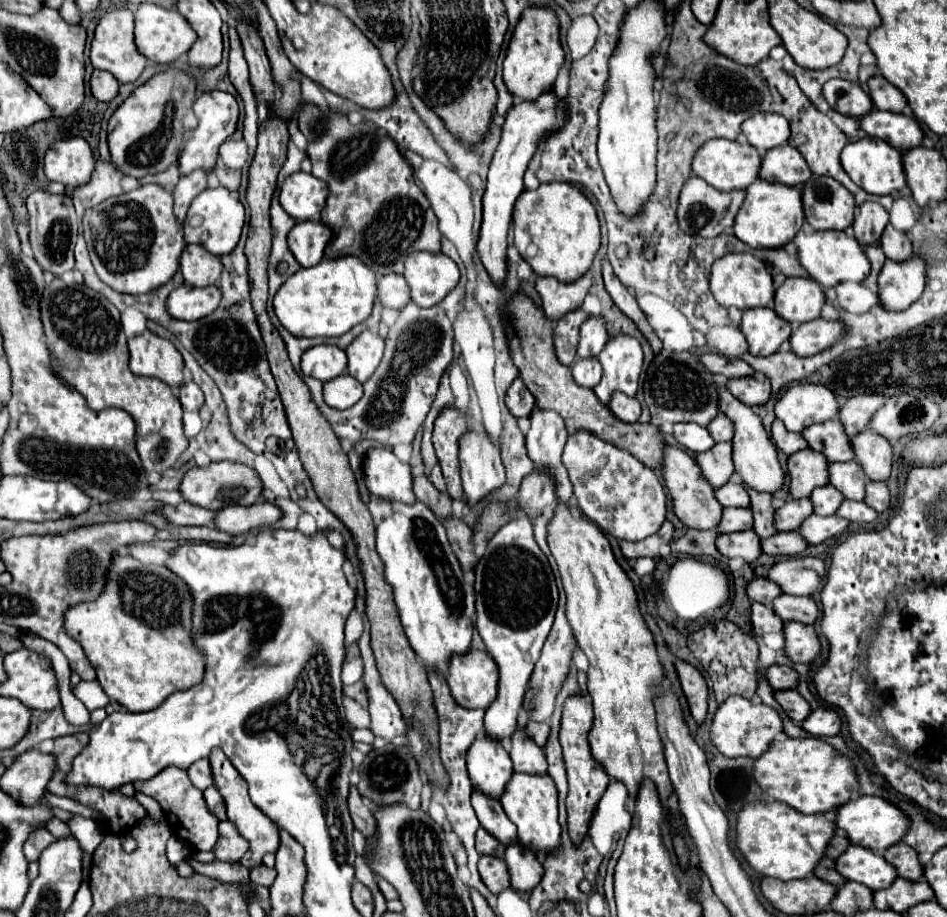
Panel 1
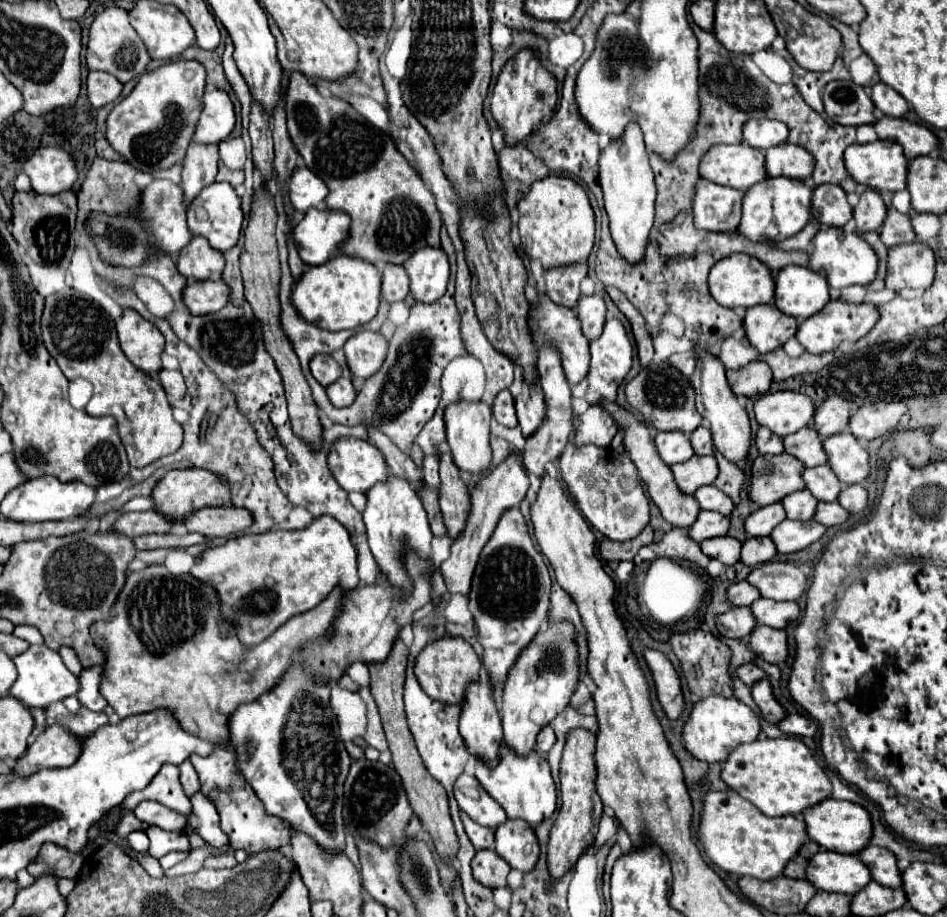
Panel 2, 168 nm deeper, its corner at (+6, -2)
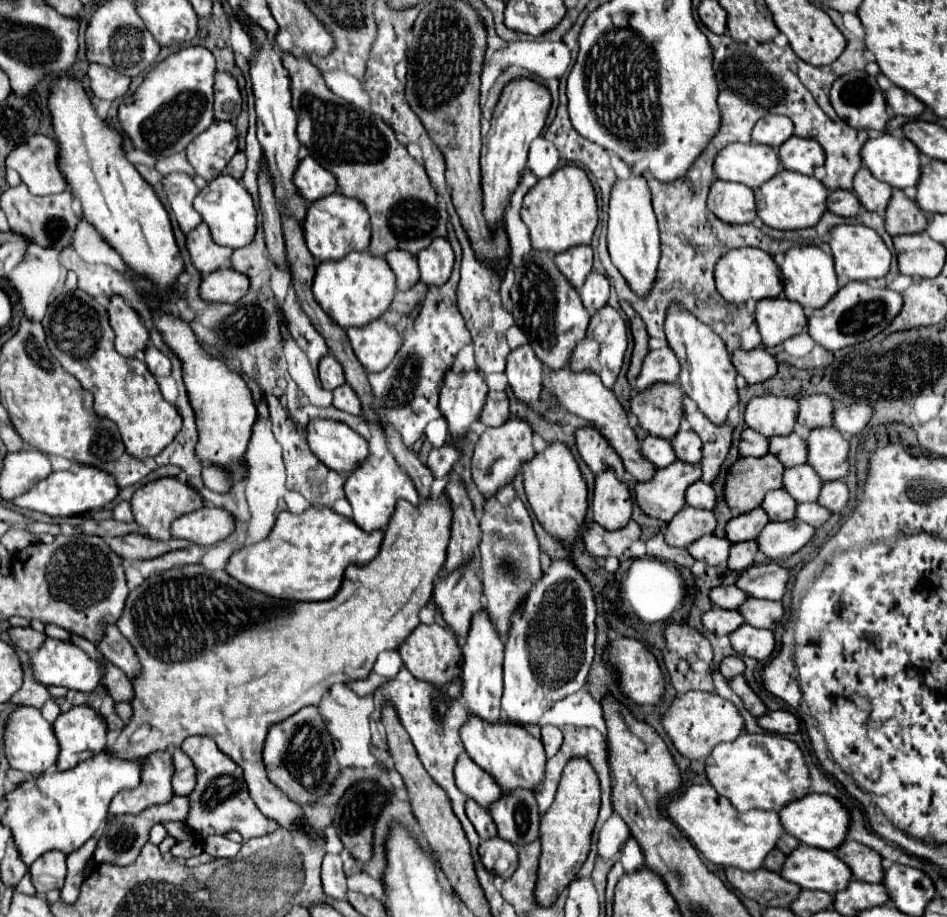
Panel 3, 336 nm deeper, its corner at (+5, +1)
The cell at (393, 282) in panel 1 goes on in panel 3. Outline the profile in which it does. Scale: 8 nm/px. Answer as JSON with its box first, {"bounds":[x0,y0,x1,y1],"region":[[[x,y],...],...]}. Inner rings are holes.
{"bounds":[385,248,419,290],"region":[[[397,248],[397,250],[387,252],[385,258],[387,258],[391,270],[397,276],[397,290],[409,290],[409,288],[413,288],[417,284],[419,268],[417,268],[415,254],[399,252],[399,248]]]}

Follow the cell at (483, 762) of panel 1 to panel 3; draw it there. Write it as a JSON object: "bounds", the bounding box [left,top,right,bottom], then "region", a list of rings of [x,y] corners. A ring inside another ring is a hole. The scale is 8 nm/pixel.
{"bounds":[463,608,503,722],"region":[[[483,608],[473,614],[469,636],[463,644],[463,698],[469,704],[469,712],[487,722],[497,722],[501,716],[501,692],[503,692],[503,642],[495,624],[489,620],[489,612]]]}

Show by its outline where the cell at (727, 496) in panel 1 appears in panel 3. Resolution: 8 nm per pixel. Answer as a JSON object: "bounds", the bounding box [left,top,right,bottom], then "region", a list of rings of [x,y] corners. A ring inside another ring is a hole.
{"bounds":[685,480,715,510],"region":[[[703,480],[693,482],[687,492],[685,492],[685,504],[693,508],[703,508],[703,510],[713,510],[715,508],[715,492],[709,484]]]}

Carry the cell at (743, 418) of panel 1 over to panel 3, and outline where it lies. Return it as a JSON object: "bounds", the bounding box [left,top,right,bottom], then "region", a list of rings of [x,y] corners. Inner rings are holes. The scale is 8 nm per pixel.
{"bounds":[663,302,737,424],"region":[[[677,302],[669,304],[663,330],[667,344],[673,348],[675,356],[679,356],[681,362],[679,372],[681,390],[699,406],[699,410],[713,424],[723,424],[727,420],[727,412],[737,404],[737,384],[735,384],[737,370],[731,364],[725,342],[707,324],[697,320],[689,310],[679,306]]]}

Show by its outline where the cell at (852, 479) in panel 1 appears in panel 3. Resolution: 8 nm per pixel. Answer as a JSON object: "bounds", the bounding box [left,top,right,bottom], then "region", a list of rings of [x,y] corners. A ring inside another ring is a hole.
{"bounds":[783,464,823,502],"region":[[[809,464],[787,468],[783,472],[783,490],[787,490],[795,502],[815,502],[821,486],[823,480],[819,480],[817,472],[809,468]]]}

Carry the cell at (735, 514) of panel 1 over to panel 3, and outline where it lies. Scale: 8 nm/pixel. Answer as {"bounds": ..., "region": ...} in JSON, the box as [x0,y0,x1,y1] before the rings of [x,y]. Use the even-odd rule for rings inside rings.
{"bounds":[665,508,715,548],"region":[[[681,508],[679,514],[665,526],[665,542],[675,548],[687,548],[705,534],[713,534],[715,516],[711,510]]]}

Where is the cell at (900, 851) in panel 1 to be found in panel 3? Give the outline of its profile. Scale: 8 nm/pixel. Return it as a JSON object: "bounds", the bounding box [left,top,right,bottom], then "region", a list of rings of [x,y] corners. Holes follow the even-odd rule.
{"bounds":[835,838,883,882],"region":[[[845,838],[843,844],[835,852],[851,868],[853,878],[863,880],[863,882],[881,882],[883,880],[881,856],[875,850],[851,838]]]}

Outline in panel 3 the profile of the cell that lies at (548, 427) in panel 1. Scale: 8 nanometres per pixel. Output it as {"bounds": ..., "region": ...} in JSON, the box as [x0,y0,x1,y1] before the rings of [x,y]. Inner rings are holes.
{"bounds":[505,344,543,406],"region":[[[529,344],[509,352],[505,376],[515,396],[527,402],[529,406],[535,406],[535,402],[539,400],[541,374],[543,374],[543,362],[535,356]]]}

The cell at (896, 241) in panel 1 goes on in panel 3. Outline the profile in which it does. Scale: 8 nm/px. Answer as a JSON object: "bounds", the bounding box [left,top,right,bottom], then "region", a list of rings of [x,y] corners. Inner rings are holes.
{"bounds":[885,190,927,236],"region":[[[893,190],[891,202],[885,214],[885,228],[891,236],[923,232],[927,228],[927,218],[917,206],[917,202],[909,200],[903,190]]]}

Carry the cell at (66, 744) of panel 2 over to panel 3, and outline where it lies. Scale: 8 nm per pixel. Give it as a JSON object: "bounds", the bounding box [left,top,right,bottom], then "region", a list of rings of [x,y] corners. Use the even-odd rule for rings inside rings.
{"bounds":[53,706,107,770],"region":[[[73,706],[59,714],[53,728],[61,748],[57,770],[69,770],[105,748],[107,722],[89,706]]]}

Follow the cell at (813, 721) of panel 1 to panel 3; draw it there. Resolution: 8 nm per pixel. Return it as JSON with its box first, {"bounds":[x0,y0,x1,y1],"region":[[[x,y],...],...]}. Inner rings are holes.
{"bounds":[757,710,799,734],"region":[[[777,710],[777,712],[765,712],[763,716],[757,718],[757,724],[767,730],[767,732],[775,732],[775,734],[791,734],[799,730],[799,720],[787,712],[787,710]]]}

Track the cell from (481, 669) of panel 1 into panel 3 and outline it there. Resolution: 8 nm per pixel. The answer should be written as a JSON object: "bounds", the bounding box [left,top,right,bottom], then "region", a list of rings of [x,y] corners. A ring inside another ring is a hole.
{"bounds":[397,624,461,686],"region":[[[419,624],[397,650],[399,650],[407,670],[415,678],[429,682],[433,686],[443,686],[461,674],[461,648],[457,644],[457,638],[453,632],[449,632],[447,628],[443,628],[439,624],[429,624],[429,626]]]}

